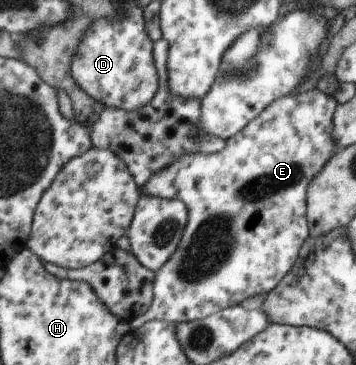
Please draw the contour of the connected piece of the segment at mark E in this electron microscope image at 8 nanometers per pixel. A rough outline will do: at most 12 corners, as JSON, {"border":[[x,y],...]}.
{"border":[[278,98],[154,172],[187,224],[131,321],[271,292],[309,236],[337,100]]}

